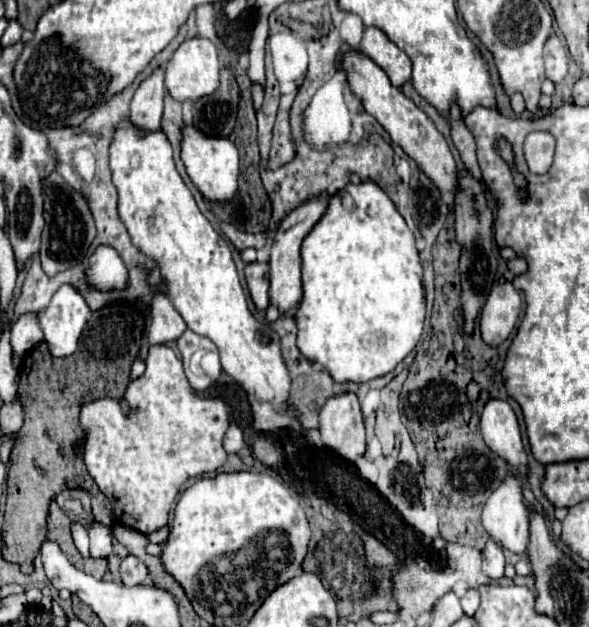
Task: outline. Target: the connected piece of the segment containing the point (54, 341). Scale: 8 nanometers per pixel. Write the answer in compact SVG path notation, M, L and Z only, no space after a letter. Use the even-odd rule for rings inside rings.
M70 284L56 291L54 303L40 313L44 341L54 357L68 357L76 351L80 333L90 317L90 307L84 297Z

